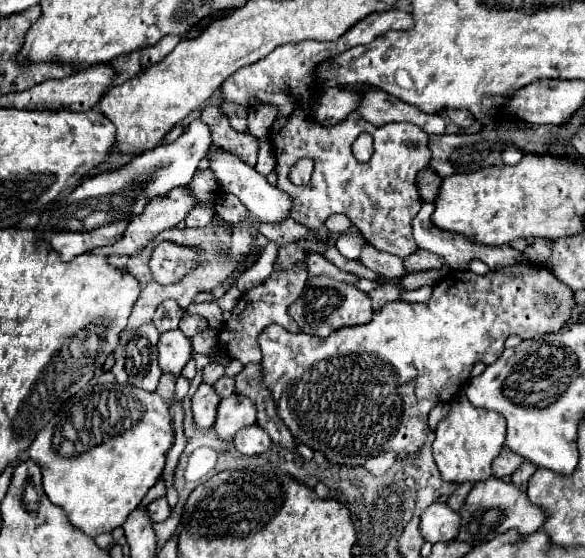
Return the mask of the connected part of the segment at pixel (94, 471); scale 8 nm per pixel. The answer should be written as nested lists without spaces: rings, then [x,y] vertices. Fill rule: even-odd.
[[[105,383],[105,385],[89,385],[87,389],[79,391],[73,399],[65,403],[61,413],[53,417],[35,437],[31,447],[19,455],[19,461],[35,461],[41,467],[43,473],[43,489],[49,497],[49,501],[57,507],[61,507],[71,525],[81,529],[89,537],[97,537],[101,533],[111,533],[115,527],[121,527],[131,511],[137,509],[141,499],[147,495],[147,491],[159,481],[165,469],[165,457],[167,451],[173,445],[173,425],[171,425],[171,413],[169,403],[161,399],[157,393],[143,391],[139,387],[131,385],[119,385],[119,383]],[[63,411],[67,411],[73,419],[73,427],[79,431],[79,435],[85,435],[85,439],[91,443],[87,453],[75,455],[75,457],[61,457],[53,449],[53,433],[59,427],[59,421],[63,417]]]

